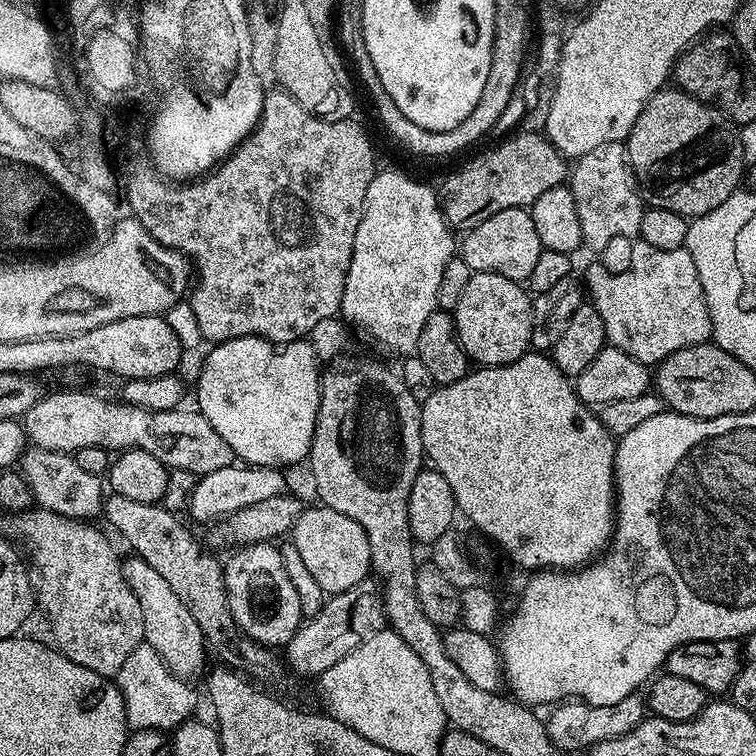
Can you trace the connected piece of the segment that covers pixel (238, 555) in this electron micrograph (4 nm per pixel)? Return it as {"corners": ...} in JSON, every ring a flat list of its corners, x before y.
{"corners":[[275,543,245,544,233,551,224,564,224,581,234,622,254,642,273,650,286,646,299,630,302,613,298,602,298,590,286,574,280,548]]}

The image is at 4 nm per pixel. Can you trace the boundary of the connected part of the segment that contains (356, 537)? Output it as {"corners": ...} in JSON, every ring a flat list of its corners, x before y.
{"corners":[[315,506,303,513,297,524,292,527,290,542,302,554,302,562,310,569,310,574,322,586,325,594,350,592,361,587,364,579,372,572,370,558,370,542,366,542,366,530,354,522,354,518,346,518,346,514,338,514,338,510]]}

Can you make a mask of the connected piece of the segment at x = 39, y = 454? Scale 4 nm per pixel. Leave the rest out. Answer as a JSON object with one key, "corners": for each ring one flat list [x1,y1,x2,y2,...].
{"corners":[[32,446,25,451,18,468,30,486,33,501,47,512,85,522,101,515,106,499,103,479,80,469,73,455]]}

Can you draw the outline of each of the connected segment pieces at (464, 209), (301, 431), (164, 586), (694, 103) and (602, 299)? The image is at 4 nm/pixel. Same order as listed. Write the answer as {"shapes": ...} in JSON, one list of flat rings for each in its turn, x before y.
{"shapes":[[[523,130,517,132,517,136,502,141,497,148,466,161,457,172,452,172,445,178,444,185,439,185,440,208,444,212,444,219,448,221,449,228,460,234,466,233,474,226,478,226,478,222,486,222,490,214,498,214,498,210,528,208,541,194,546,194,546,190,554,190,554,186,565,183,570,172,569,165,565,157,560,155,560,151,550,143,548,137,538,132]],[[243,336,213,343,209,348,212,349,209,350,208,357,200,368,200,377,196,380,195,407,210,422,210,426,218,430,222,442,226,442,233,457,252,466,281,470,287,469,287,464,307,461,318,418,322,375,321,361,311,343,302,339,276,344,260,336]],[[129,555,129,560,123,561,124,581,134,590,134,598,138,598,138,606,142,606,142,622,144,623,144,638,147,644,166,662,166,666,181,680,195,681,195,676,203,677,206,672,204,663,210,657,210,649,204,643,202,630,198,630,198,622,194,622,190,610,182,606,182,598,170,590,170,585,150,562,141,556]],[[661,90,655,92,648,100,647,106,642,110,642,114,638,114,638,118,634,122,634,126,630,130,626,141,626,155,629,165,632,169,632,175,635,176,638,185,638,191,647,207,661,208,662,210,674,210,674,214,685,218,695,218,704,216,710,210,714,210,718,206,722,206,722,202,726,202,726,198,733,196,737,189,741,187,740,179,744,176,744,166,746,167,746,159,743,152,743,146,740,144,737,133,726,123,725,117,717,112,711,104,704,104,701,100,695,100,693,96,688,96,679,90]],[[643,242,633,244,636,245,628,256,628,265,621,272,611,272,600,264,588,268,587,299,602,318,607,343,649,366,659,364,678,350,686,350,686,346,709,343,712,340,710,310,702,294,702,282,698,282,698,270,694,270,694,258,690,258,687,248,654,250,654,246]]]}

